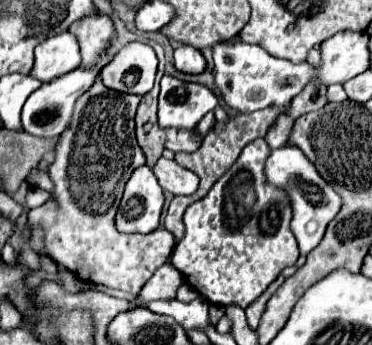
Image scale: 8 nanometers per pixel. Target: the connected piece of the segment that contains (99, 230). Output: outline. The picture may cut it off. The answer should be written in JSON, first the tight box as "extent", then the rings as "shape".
{"extent":[21,75,175,295],"shape":[[[99,75],[95,83],[85,91],[73,109],[73,119],[69,121],[67,129],[59,135],[59,141],[55,145],[55,159],[49,165],[49,177],[53,181],[53,191],[49,193],[49,201],[33,211],[29,211],[29,221],[25,231],[21,233],[21,241],[31,243],[33,231],[37,227],[43,229],[43,249],[45,255],[51,257],[57,265],[63,265],[71,269],[79,279],[91,281],[97,285],[105,285],[111,289],[119,289],[131,295],[137,295],[141,287],[153,277],[153,273],[165,263],[167,255],[171,253],[175,245],[175,237],[159,227],[153,233],[147,235],[129,235],[119,233],[115,227],[115,213],[119,207],[119,199],[123,193],[123,187],[131,173],[145,163],[145,153],[137,143],[135,137],[135,111],[139,105],[139,95],[119,93],[113,89],[107,89]]]}

